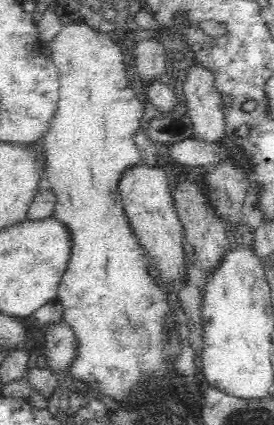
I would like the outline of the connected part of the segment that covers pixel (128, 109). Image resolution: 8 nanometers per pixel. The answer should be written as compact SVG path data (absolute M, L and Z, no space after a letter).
M80 17L70 19L61 31L47 42L45 51L58 71L57 108L49 130L45 132L43 144L47 161L44 179L51 183L54 194L52 214L61 219L71 231L73 247L67 270L58 286L58 299L63 305L62 322L70 328L74 338L74 357L66 372L74 380L84 382L91 395L103 400L125 398L133 390L135 382L141 382L145 374L169 374L173 366L159 366L163 358L177 354L177 334L173 330L173 314L169 312L167 293L155 281L148 260L141 254L130 233L118 186L125 172L142 164L139 149L134 142L137 132L146 124L150 111L137 94L129 87L129 70L123 62L122 46L115 42L110 33L104 33L89 25Z

